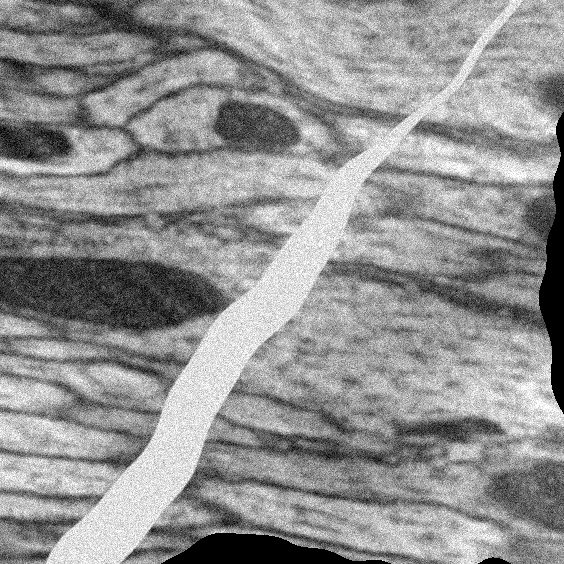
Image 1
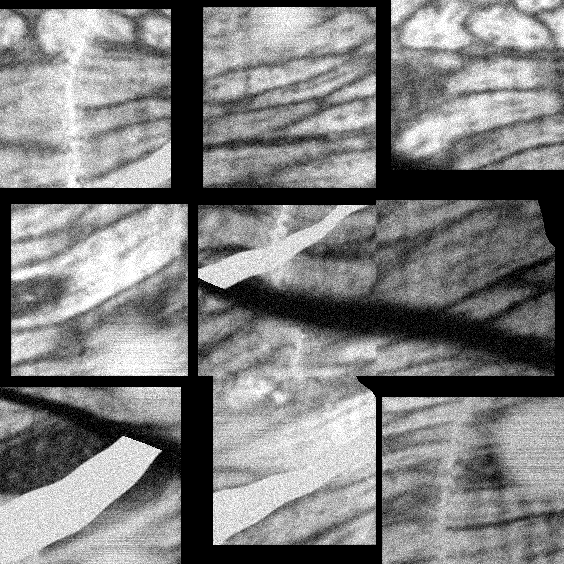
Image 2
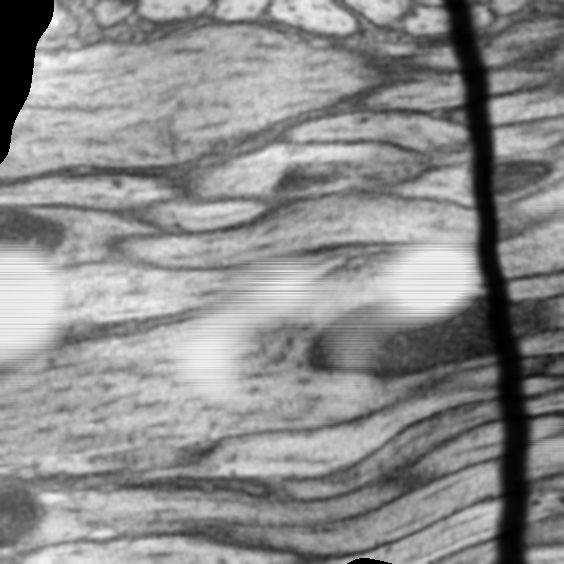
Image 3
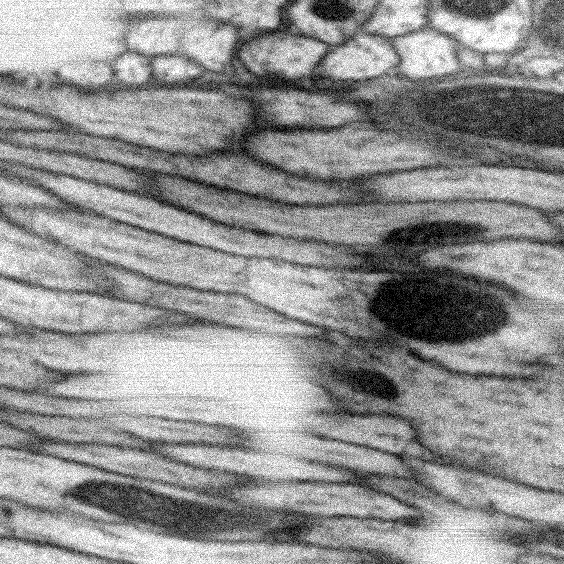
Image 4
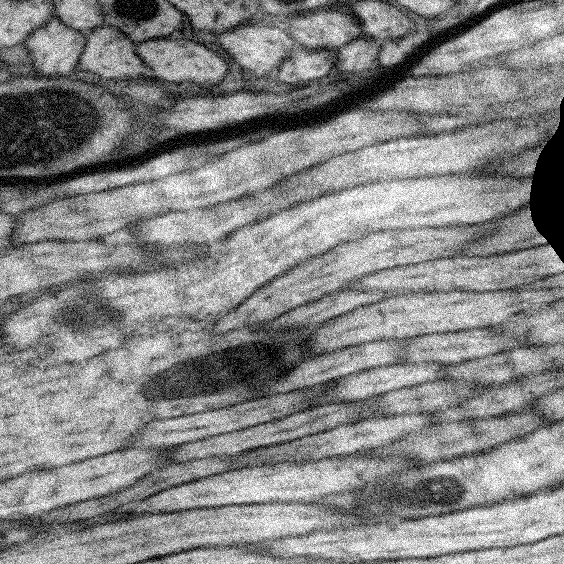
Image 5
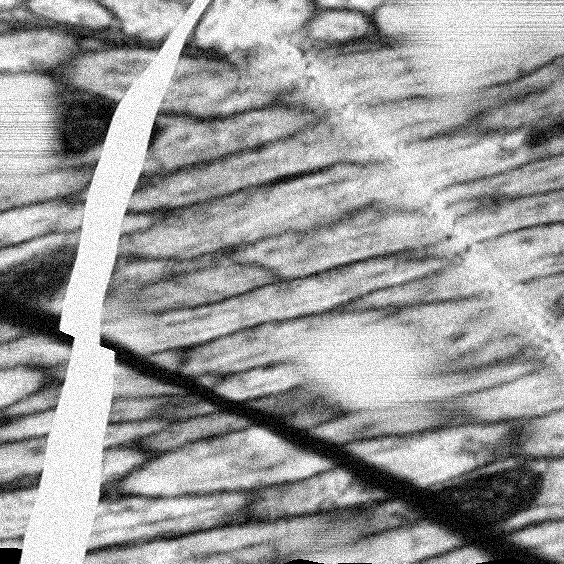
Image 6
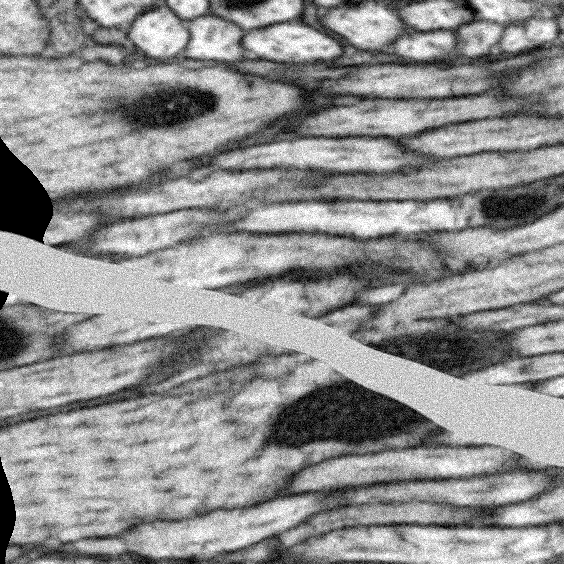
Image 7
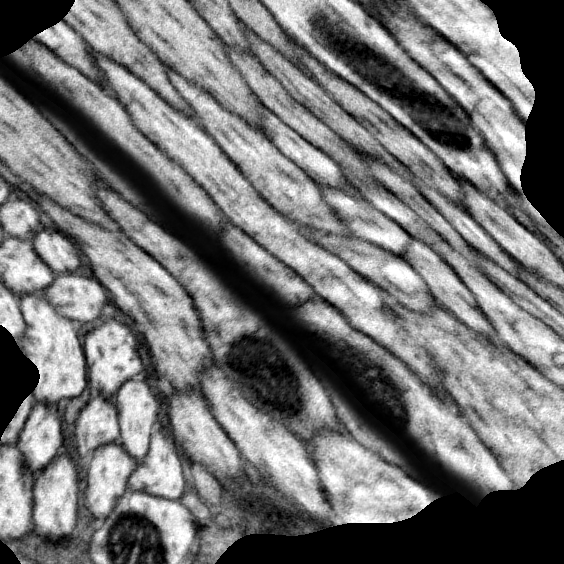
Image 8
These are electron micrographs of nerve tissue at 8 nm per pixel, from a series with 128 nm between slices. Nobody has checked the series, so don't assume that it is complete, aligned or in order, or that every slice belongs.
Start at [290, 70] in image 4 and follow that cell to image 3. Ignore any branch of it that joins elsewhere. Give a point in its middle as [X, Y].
[317, 13]

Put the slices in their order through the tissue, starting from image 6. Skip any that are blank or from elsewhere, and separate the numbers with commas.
6, 8, 2, 4, 5, 7, 3, 1

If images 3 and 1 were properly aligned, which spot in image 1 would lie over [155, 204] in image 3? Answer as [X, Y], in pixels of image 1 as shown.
[428, 161]

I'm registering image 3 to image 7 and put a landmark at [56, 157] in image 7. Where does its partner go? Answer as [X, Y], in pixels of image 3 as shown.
[45, 136]

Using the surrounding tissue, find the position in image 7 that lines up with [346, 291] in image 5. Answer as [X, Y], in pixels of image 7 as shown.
[483, 314]

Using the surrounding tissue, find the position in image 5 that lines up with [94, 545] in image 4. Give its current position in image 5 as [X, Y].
[444, 547]

